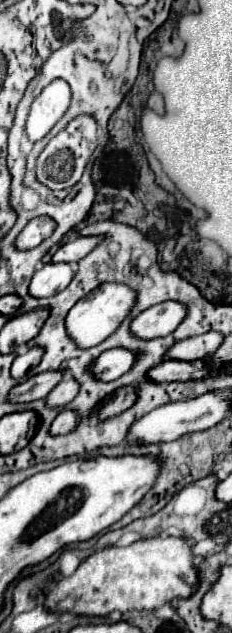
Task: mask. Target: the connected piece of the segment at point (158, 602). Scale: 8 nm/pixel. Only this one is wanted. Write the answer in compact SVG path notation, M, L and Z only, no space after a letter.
M157 536L139 540L131 546L107 546L85 558L73 576L57 574L49 582L45 606L57 612L57 602L73 598L71 614L105 616L113 610L159 610L173 598L187 598L197 588L197 568L193 566L191 546L183 538Z

